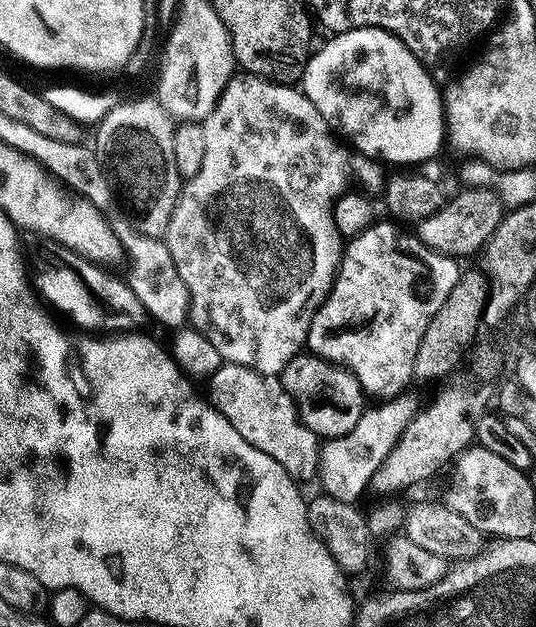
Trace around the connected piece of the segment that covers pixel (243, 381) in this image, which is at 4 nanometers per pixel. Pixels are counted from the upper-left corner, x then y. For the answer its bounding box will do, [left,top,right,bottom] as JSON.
[207,363,322,483]

